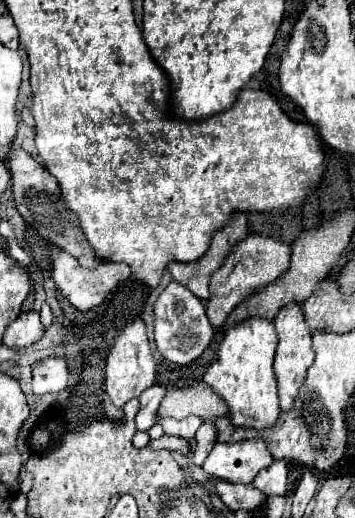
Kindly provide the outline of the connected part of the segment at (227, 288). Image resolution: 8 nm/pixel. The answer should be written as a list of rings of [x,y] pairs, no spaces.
[[[249,235],[245,241],[241,241],[233,249],[231,257],[227,257],[221,269],[211,277],[211,299],[207,301],[207,315],[211,325],[219,329],[225,323],[227,315],[243,299],[251,297],[259,289],[265,289],[267,285],[277,281],[283,273],[287,273],[289,261],[291,261],[291,247],[285,243],[273,241],[269,237],[261,237],[261,235]]]

